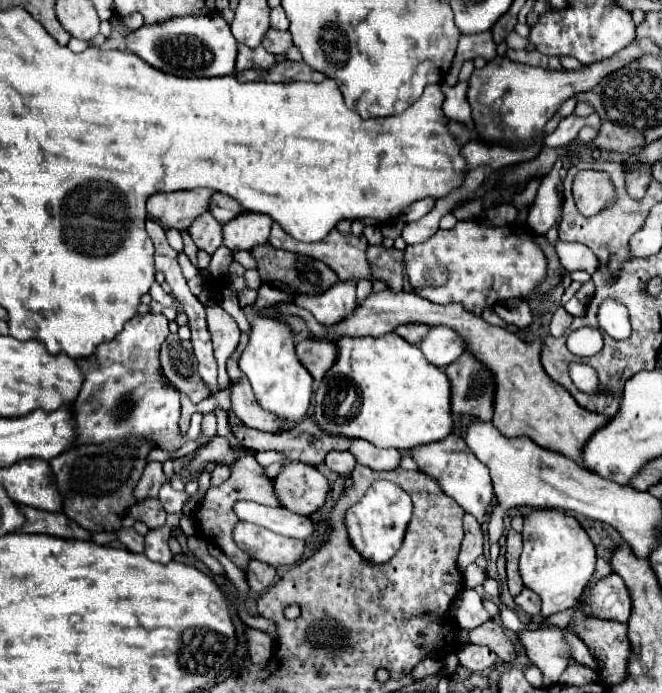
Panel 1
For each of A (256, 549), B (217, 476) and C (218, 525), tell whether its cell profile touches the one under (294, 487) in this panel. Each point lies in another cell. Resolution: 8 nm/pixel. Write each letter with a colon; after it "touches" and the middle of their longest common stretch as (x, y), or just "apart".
A: apart
B: apart
C: touches (275, 493)

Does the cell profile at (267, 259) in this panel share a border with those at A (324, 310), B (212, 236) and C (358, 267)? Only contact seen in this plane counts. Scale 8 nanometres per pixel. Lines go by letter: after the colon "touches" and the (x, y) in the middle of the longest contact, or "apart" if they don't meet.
A: touches (317, 294)
B: apart
C: touches (307, 256)

